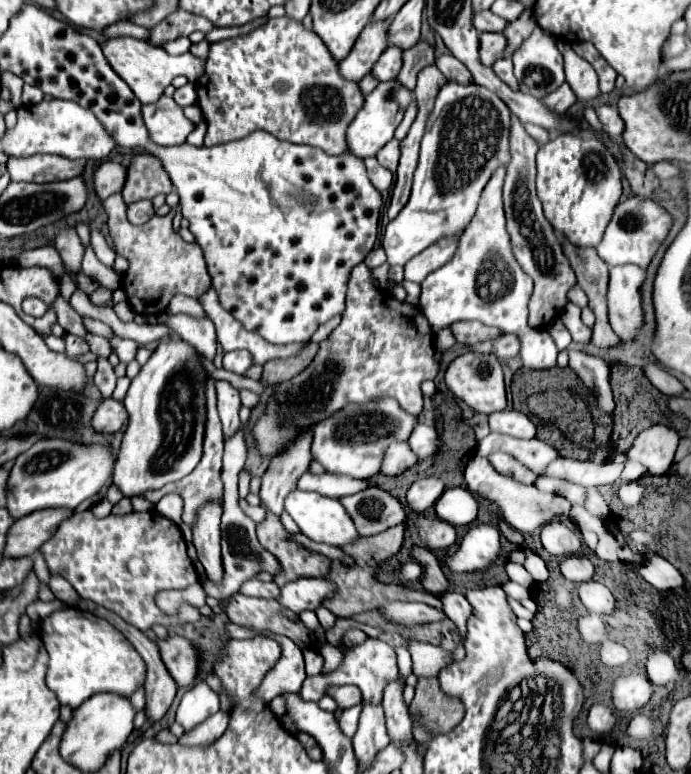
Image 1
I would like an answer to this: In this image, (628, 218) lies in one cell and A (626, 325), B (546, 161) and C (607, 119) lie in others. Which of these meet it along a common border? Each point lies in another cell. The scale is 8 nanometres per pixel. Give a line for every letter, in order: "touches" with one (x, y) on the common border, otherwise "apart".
A: touches (628, 263)
B: touches (607, 225)
C: apart

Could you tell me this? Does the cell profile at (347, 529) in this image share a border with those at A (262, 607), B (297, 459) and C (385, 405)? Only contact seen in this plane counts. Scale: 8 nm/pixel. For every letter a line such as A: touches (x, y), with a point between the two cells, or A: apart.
A: apart
B: touches (285, 498)
C: apart

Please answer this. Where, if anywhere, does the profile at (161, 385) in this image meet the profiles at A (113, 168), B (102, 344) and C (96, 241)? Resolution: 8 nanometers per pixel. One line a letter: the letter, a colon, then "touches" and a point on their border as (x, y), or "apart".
A: apart
B: apart
C: apart

